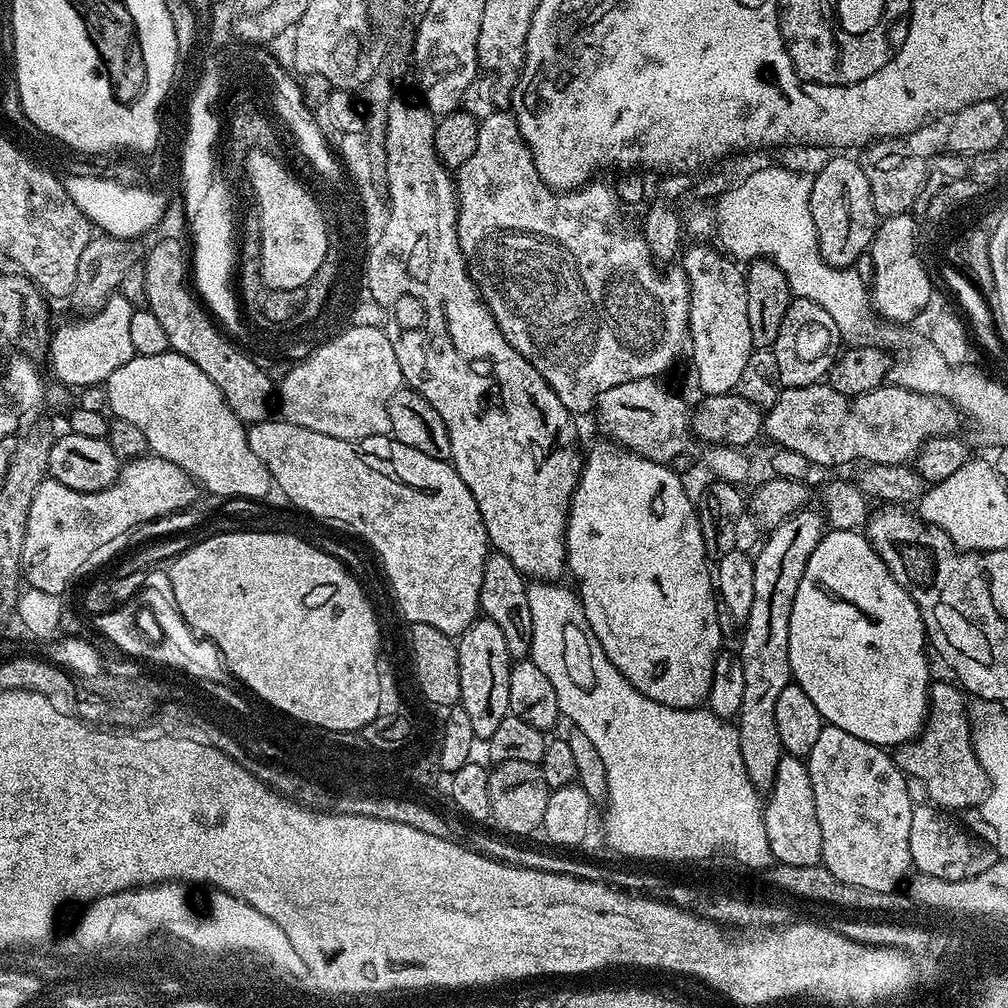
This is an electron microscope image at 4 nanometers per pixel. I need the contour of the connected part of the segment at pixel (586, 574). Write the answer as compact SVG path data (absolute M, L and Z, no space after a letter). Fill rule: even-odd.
M616 442L596 444L587 449L584 456L584 468L580 472L580 481L572 492L572 505L568 508L568 533L564 536L566 545L566 568L574 579L580 583L578 595L580 604L584 607L586 618L590 622L590 630L598 638L606 658L618 666L618 670L646 698L668 708L698 708L708 699L711 690L712 667L716 656L722 652L722 637L719 630L718 593L714 587L714 576L710 571L710 560L706 546L702 542L702 526L698 522L696 504L688 497L684 484L678 473L668 464L658 462L638 455Z

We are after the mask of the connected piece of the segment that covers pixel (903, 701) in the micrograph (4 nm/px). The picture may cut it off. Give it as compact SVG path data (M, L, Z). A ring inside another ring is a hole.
M825 531L823 538L818 542L814 554L810 554L810 562L806 562L806 574L802 574L802 582L798 582L798 594L794 594L794 610L790 610L790 666L792 667L792 678L794 683L802 690L806 690L806 698L818 706L818 714L827 723L846 730L846 734L854 734L854 738L862 738L871 744L881 746L903 746L909 740L916 739L920 735L928 714L928 656L926 651L926 633L922 614L910 598L910 594L886 570L886 562L878 558L878 554L872 549L867 535L859 531Z

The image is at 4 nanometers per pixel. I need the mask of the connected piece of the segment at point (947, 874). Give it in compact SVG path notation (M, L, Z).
M917 805L911 816L910 826L910 852L913 867L921 874L936 876L948 881L962 881L970 877L976 877L986 872L990 866L999 860L1000 855L993 843L978 840L977 836L968 832L956 819L953 813L945 809L929 808Z

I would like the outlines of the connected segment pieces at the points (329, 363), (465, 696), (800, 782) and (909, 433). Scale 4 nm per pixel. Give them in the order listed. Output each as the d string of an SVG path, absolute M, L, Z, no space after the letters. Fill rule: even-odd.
M369 328L353 330L343 335L335 344L330 344L324 351L318 352L303 367L291 367L282 376L278 384L278 412L283 419L294 426L302 426L306 430L314 430L318 434L330 434L330 438L343 440L361 440L371 436L386 436L392 431L388 403L390 394L404 384L402 366L398 366L398 358L394 354L394 346L390 346L390 338L384 328L378 332Z
M477 618L456 640L460 704L470 717L477 741L486 742L498 725L510 715L510 670L514 660L508 655L506 638L493 620Z
M787 754L780 757L778 770L774 774L772 791L767 793L763 805L766 838L770 838L773 861L786 866L814 866L822 861L822 830L818 826L818 810L814 810L814 786L810 786L807 763L799 756Z
M821 382L784 388L780 399L767 409L763 435L769 436L773 445L802 454L812 466L821 464L824 468L836 468L855 460L869 464L902 464L909 463L930 438L957 433L960 423L962 417L957 408L941 396L924 395L897 384L883 384L872 392L847 396L834 390L828 382Z

